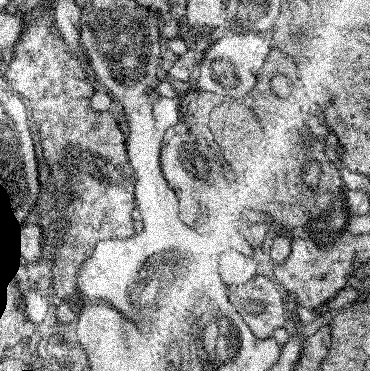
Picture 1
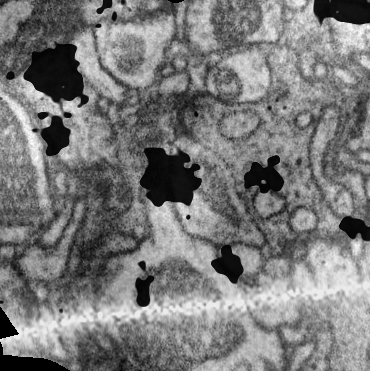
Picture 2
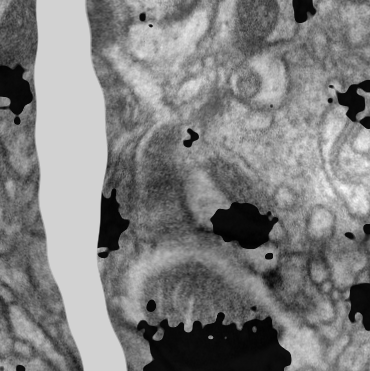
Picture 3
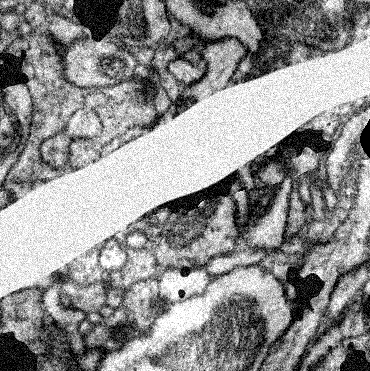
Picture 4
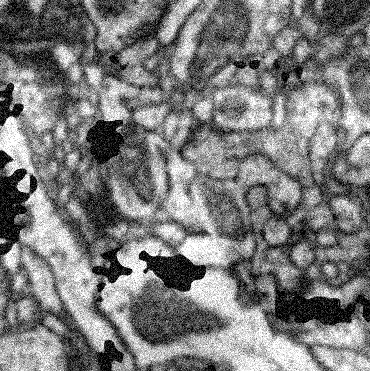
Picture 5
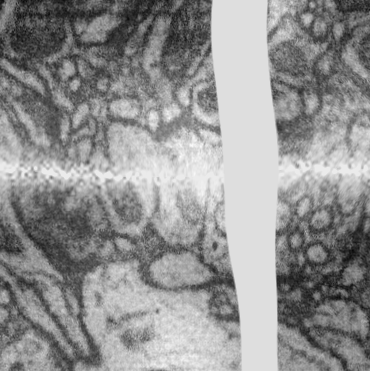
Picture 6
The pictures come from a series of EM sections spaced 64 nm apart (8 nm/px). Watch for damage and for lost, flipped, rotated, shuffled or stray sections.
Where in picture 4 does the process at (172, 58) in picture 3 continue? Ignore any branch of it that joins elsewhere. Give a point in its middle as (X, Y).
(211, 23)

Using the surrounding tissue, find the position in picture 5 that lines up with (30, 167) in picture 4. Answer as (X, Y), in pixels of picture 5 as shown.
(309, 213)

